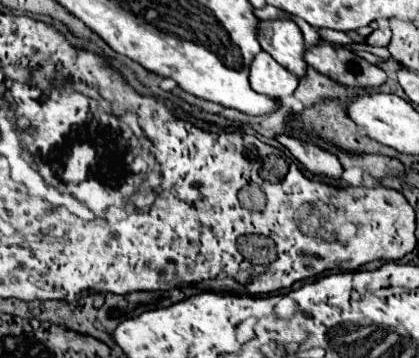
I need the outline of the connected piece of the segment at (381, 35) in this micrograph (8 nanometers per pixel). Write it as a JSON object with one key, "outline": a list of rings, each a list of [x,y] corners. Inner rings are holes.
{"outline":[[[384,26],[384,28],[374,30],[374,32],[366,38],[366,42],[368,42],[370,46],[388,46],[388,42],[390,42],[390,28]]]}

